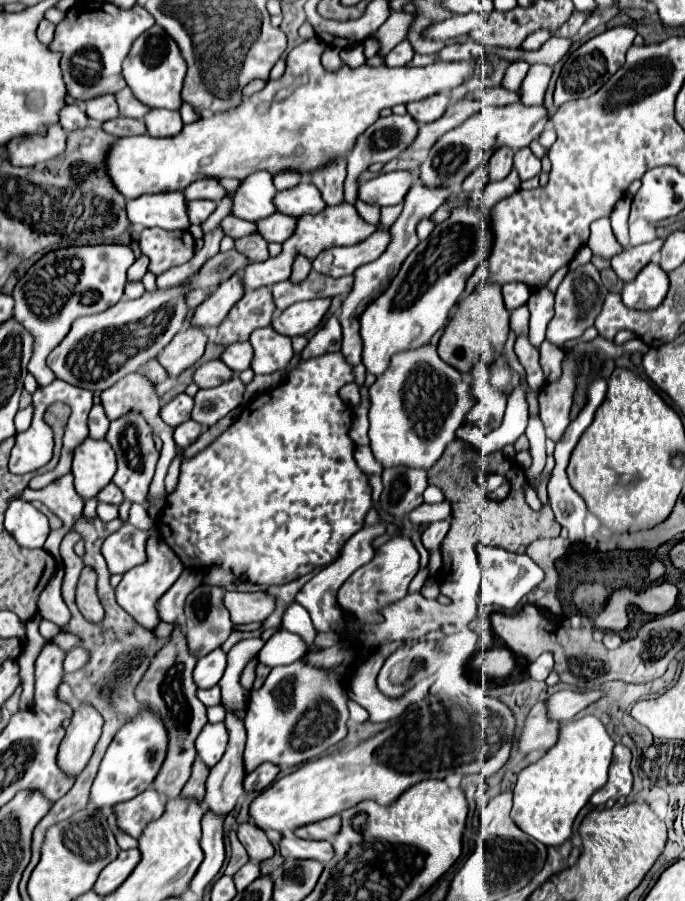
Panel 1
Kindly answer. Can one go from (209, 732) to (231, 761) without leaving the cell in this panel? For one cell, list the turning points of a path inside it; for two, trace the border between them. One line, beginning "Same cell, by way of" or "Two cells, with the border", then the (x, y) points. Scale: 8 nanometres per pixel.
Two cells, with the border (211, 769), (216, 764), (218, 764), (218, 762), (222, 759), (222, 756), (226, 753), (229, 736), (228, 731), (226, 730), (226, 725), (223, 722)

